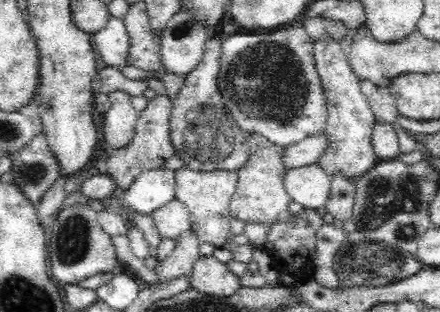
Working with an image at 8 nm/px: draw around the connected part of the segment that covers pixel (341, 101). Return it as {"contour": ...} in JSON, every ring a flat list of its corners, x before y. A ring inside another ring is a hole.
{"contour":[[326,34,320,40,313,42,313,51,327,116,326,128,322,134,326,137,328,152,320,156,318,167,330,176,344,173,350,178,357,178,368,173,378,164,372,147,373,131,377,124,373,110,362,94,361,80,351,69,348,54,342,50,337,40]]}

